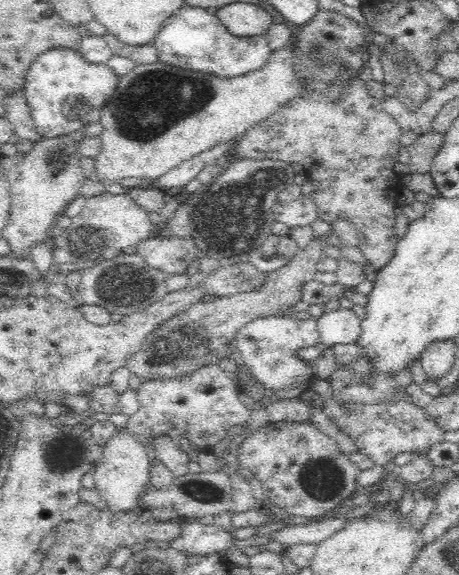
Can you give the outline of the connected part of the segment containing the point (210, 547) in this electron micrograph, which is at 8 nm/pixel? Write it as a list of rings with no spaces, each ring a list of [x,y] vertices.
[[[198,520],[180,524],[178,536],[169,542],[170,548],[186,556],[213,554],[235,547],[231,531],[221,529],[213,523],[201,524]]]

